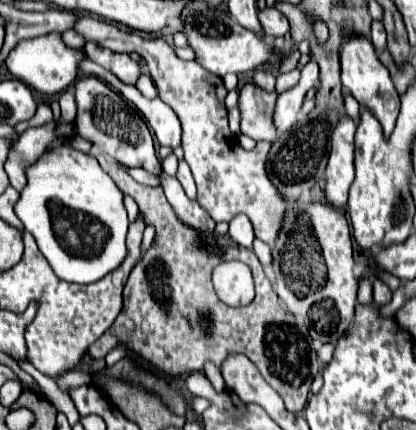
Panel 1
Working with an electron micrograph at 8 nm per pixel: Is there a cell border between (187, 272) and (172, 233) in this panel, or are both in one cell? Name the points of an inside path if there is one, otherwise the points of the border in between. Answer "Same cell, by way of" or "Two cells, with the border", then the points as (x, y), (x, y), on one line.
Same cell, by way of (179, 251)

